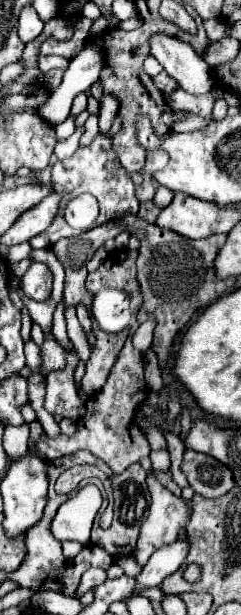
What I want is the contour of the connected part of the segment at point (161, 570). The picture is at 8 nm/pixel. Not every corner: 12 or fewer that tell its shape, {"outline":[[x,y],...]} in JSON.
{"outline":[[187,537],[162,546],[137,575],[139,587],[159,587],[183,565]]}

